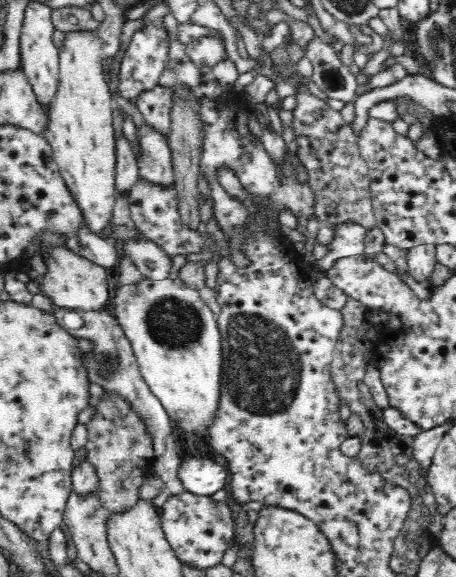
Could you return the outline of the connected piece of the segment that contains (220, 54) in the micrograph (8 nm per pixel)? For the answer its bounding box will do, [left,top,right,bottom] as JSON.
[186,28,227,67]

